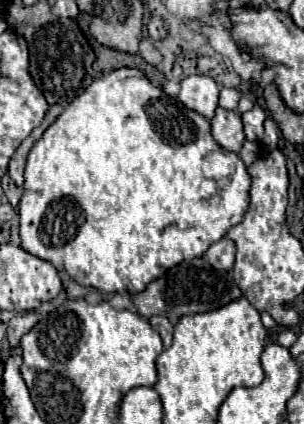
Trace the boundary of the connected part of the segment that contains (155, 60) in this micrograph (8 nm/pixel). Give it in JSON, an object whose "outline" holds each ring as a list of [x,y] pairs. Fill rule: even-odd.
{"outline":[[[143,38],[143,40],[141,40],[139,54],[145,58],[145,62],[149,62],[149,64],[153,64],[153,66],[161,62],[161,54],[159,54],[159,50],[153,46],[153,40],[151,40],[151,38]]]}

